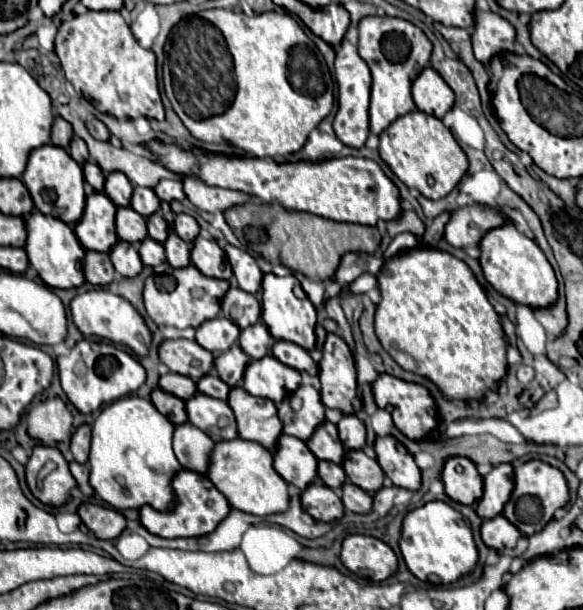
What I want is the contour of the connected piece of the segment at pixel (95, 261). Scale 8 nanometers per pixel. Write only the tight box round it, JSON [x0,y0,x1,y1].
[83,252,115,286]

